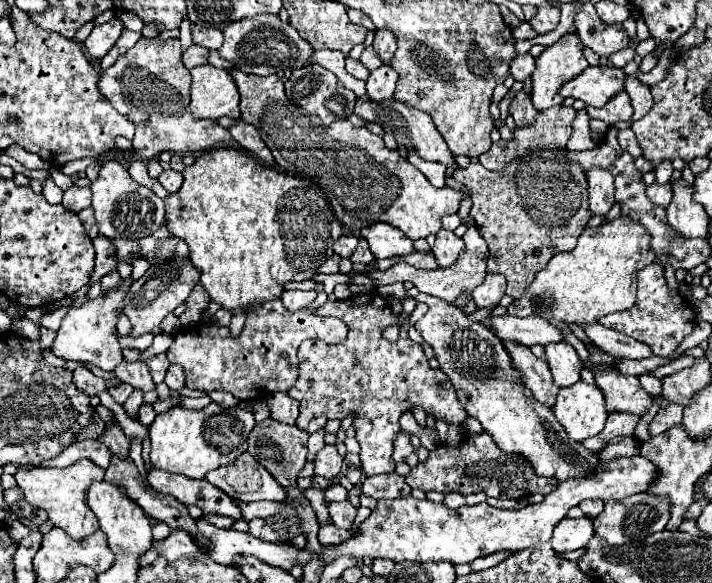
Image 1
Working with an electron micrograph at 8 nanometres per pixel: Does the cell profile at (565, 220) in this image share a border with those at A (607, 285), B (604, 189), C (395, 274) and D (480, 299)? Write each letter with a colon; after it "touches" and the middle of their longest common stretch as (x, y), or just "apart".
A: touches (548, 262)
B: touches (587, 194)
C: touches (486, 244)
D: touches (502, 276)

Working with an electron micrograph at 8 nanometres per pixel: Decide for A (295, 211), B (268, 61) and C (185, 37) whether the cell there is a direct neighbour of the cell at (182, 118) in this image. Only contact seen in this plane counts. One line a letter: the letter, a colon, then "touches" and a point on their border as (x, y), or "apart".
A: touches (215, 147)
B: apart
C: touches (180, 46)

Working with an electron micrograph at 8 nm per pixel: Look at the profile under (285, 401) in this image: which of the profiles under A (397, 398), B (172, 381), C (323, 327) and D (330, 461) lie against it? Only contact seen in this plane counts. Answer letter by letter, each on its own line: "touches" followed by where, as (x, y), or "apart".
A: touches (298, 402)
B: apart
C: touches (276, 391)
D: apart

